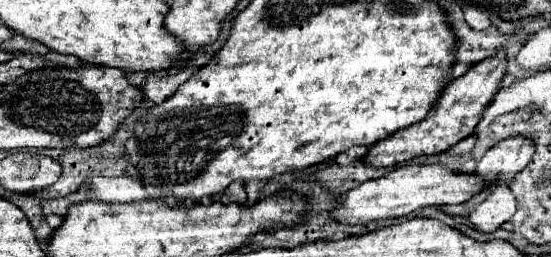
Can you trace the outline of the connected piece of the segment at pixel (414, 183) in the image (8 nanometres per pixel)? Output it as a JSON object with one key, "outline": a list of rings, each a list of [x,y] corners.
{"outline":[[[405,164],[383,178],[367,180],[361,186],[349,190],[339,208],[333,212],[333,218],[343,224],[365,224],[377,218],[397,218],[425,206],[463,204],[485,188],[487,182],[477,172],[463,174],[459,170],[447,168],[445,164]]]}

